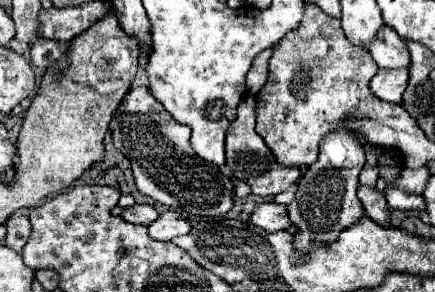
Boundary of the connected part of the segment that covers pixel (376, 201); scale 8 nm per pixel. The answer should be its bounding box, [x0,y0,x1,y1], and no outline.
[357,185,389,225]

